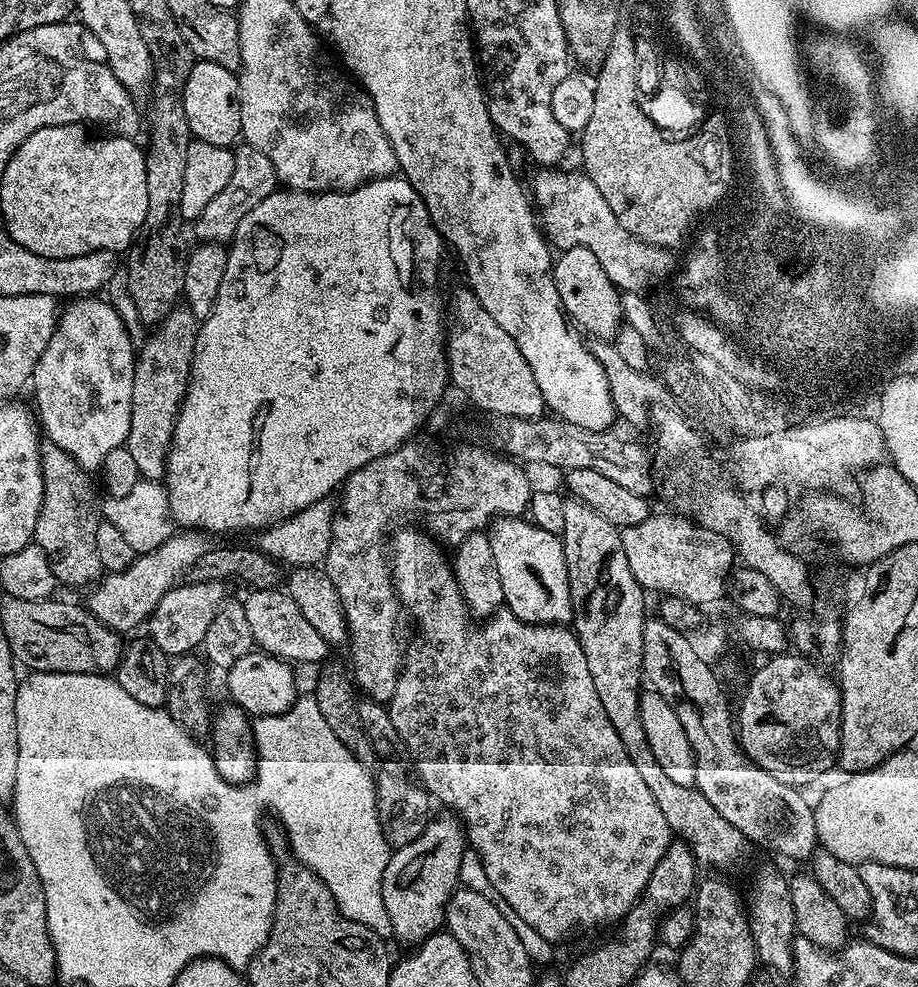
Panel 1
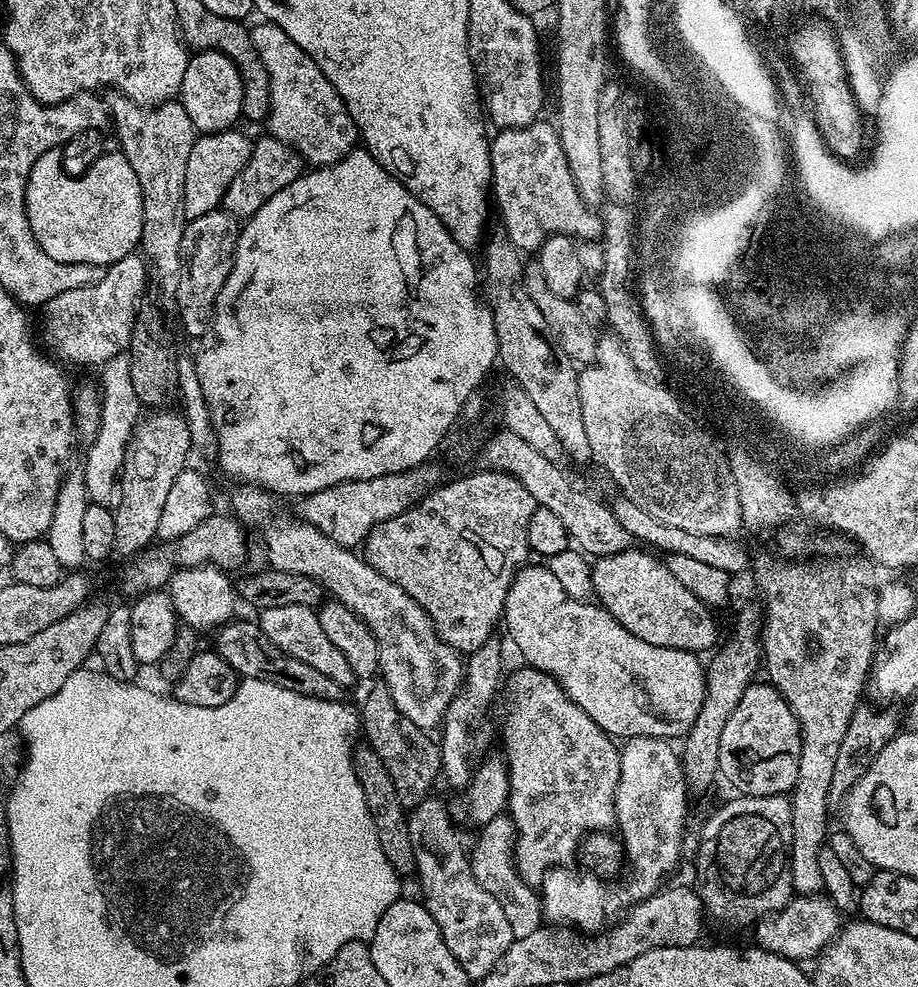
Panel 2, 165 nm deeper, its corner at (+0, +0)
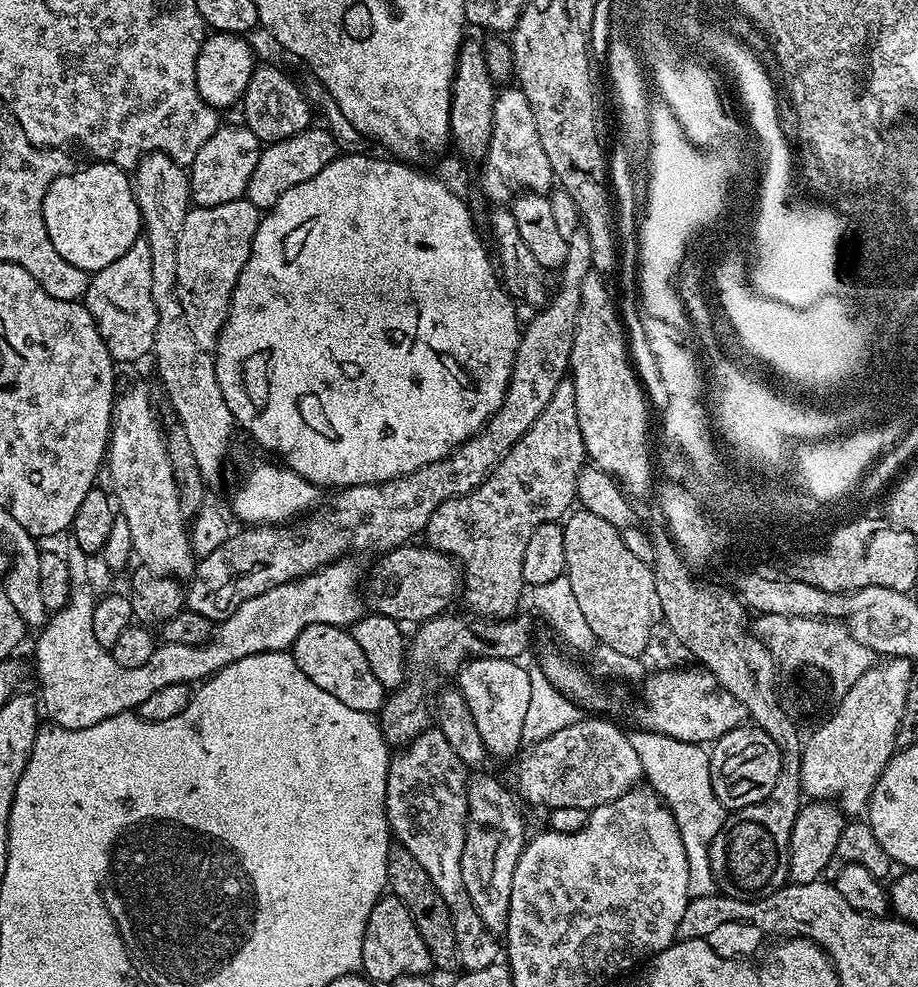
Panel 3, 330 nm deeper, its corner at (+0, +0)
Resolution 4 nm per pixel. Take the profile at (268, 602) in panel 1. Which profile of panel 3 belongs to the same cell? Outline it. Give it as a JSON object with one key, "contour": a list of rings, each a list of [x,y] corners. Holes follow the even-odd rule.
{"contour":[[[338,624],[306,626],[306,630],[302,630],[302,634],[298,634],[292,643],[290,651],[298,670],[302,670],[302,674],[306,674],[314,686],[326,690],[326,694],[334,694],[334,698],[338,698],[338,702],[343,702],[345,706],[350,706],[350,710],[379,713],[385,701],[386,690],[382,682],[378,682],[370,662],[366,662],[362,646],[354,642],[347,627]]]}

